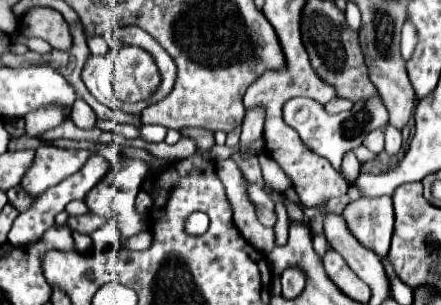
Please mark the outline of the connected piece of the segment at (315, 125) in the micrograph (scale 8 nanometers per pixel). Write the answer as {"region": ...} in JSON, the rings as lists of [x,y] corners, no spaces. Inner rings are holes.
{"region":[[[291,98],[283,108],[283,120],[291,128],[297,130],[297,134],[301,136],[303,144],[309,150],[327,158],[331,162],[331,166],[337,170],[341,166],[345,152],[361,146],[367,132],[385,126],[389,116],[387,116],[387,110],[379,98],[371,98],[367,102],[357,102],[351,112],[339,112],[339,114],[329,114],[323,106],[319,106],[311,98]]]}

